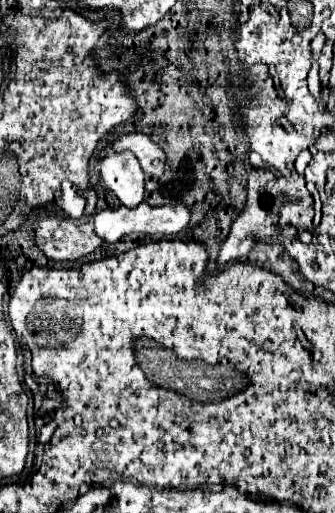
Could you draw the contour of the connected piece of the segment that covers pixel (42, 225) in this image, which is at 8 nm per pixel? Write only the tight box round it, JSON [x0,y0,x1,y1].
[34,214,102,262]

